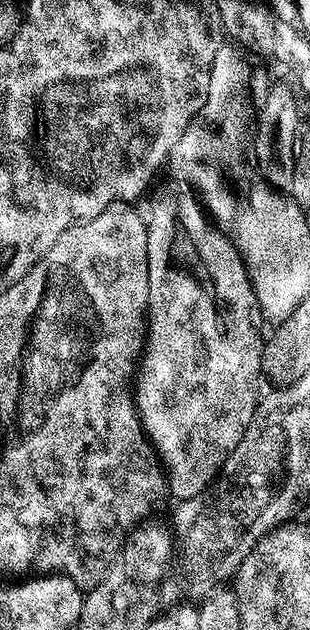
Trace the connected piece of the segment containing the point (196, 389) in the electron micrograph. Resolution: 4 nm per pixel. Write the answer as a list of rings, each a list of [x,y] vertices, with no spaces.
[[[190,189],[187,190],[161,191],[151,206],[151,214],[146,215],[147,275],[149,276],[147,304],[149,309],[145,323],[145,345],[137,363],[137,373],[133,379],[133,397],[135,409],[139,411],[139,423],[143,425],[143,433],[147,435],[147,441],[154,446],[156,454],[159,455],[162,465],[165,467],[167,489],[170,497],[173,496],[172,499],[175,500],[192,498],[202,494],[215,481],[215,477],[219,475],[219,467],[231,455],[233,448],[237,448],[237,444],[241,444],[241,436],[245,436],[245,428],[249,428],[249,420],[253,420],[257,409],[255,389],[258,388],[259,378],[261,382],[263,374],[263,344],[265,341],[264,331],[259,331],[261,311],[239,249],[218,225],[210,226],[207,223],[208,211],[201,205],[200,199]]]

